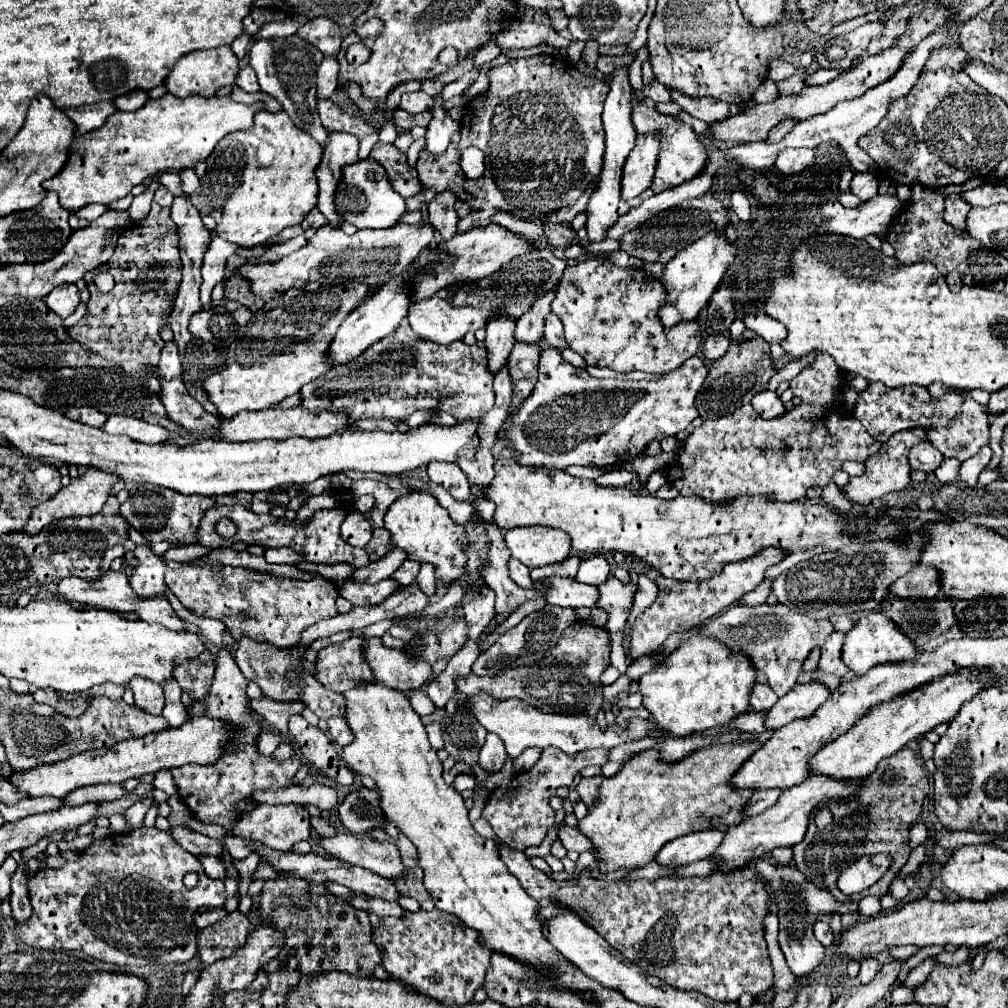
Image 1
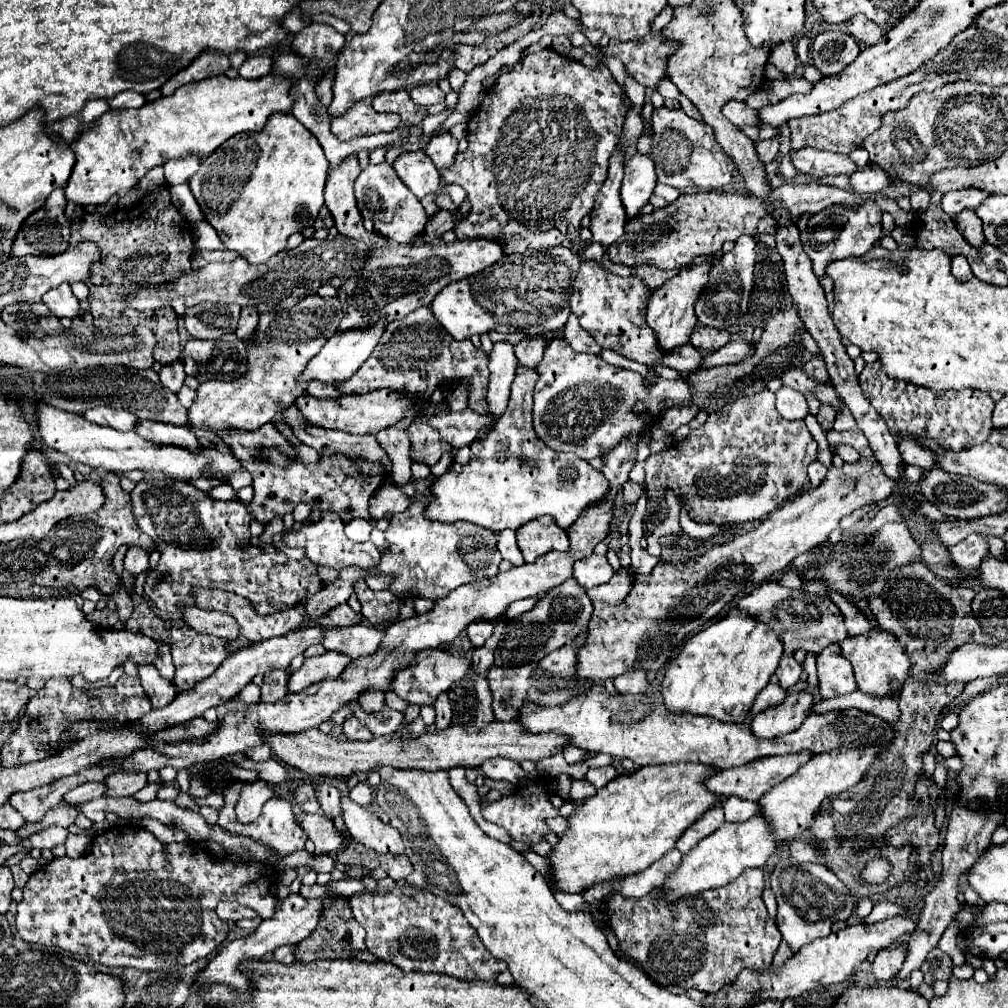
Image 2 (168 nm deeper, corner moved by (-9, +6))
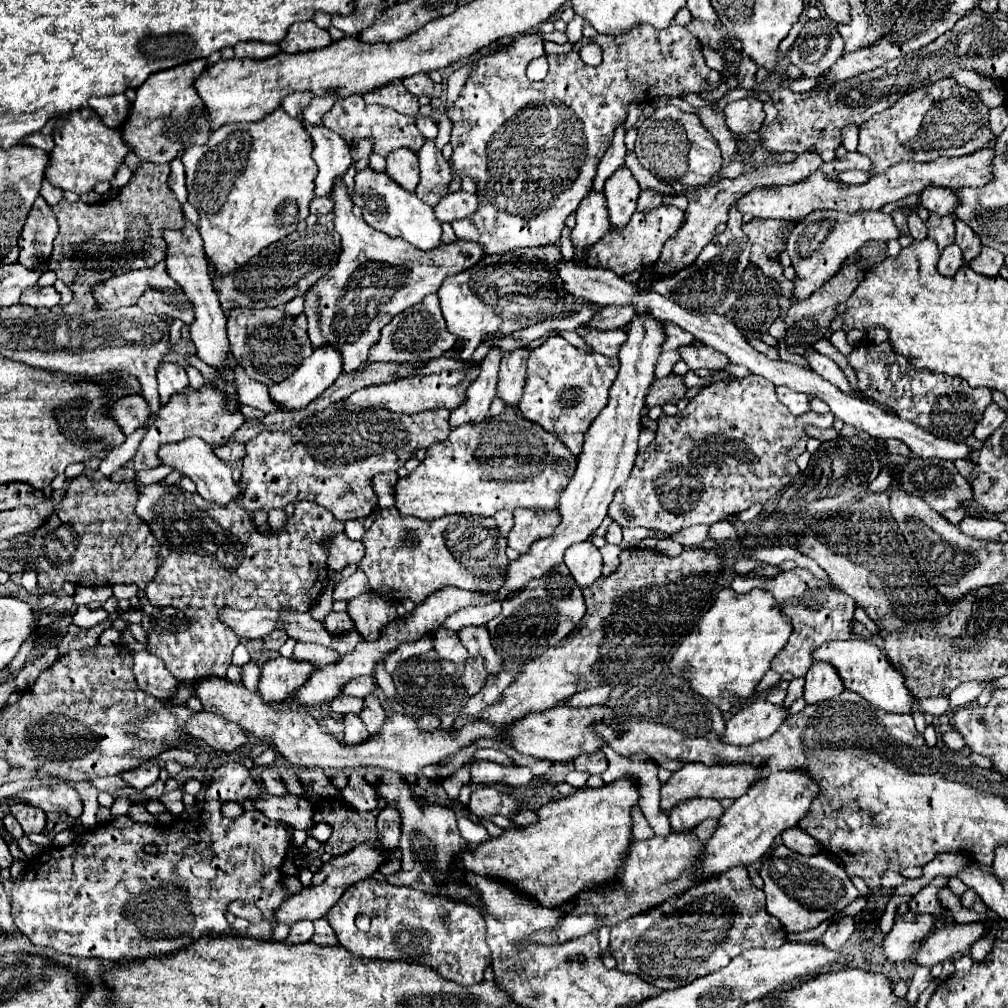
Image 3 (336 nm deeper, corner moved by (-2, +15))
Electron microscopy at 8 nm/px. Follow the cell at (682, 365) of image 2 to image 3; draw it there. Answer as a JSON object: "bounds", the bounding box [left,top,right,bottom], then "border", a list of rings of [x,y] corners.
{"bounds":[678,344,728,370],"border":[[[688,344],[688,346],[680,346],[678,348],[680,358],[688,364],[690,370],[698,370],[698,368],[712,368],[712,370],[720,370],[728,364],[726,356],[704,346],[704,344]]]}

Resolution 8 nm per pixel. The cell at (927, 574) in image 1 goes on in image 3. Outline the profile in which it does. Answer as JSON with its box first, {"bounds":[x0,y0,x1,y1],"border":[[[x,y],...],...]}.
{"bounds":[958,516,1004,540],"border":[[[966,516],[958,524],[958,528],[960,528],[960,532],[964,532],[976,540],[998,540],[1000,532],[1004,530],[1004,524],[998,520],[982,520],[982,518]]]}

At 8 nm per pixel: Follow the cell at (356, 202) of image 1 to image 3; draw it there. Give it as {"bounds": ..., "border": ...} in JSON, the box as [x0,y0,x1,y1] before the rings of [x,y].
{"bounds":[354,168,440,250],"border":[[[364,168],[354,178],[354,204],[362,208],[362,218],[374,230],[386,232],[388,236],[400,236],[412,246],[420,250],[432,250],[440,244],[440,222],[434,216],[432,206],[424,204],[414,192],[404,190],[396,184],[386,172],[376,172],[372,168]]]}

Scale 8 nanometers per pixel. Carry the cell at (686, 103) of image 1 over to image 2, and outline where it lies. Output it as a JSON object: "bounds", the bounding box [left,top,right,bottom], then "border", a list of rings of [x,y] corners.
{"bounds":[723,103,761,127],"border":[[[727,103],[723,107],[723,115],[737,127],[743,127],[743,125],[751,125],[751,127],[761,127],[761,119],[759,119],[759,113],[755,109],[749,109],[745,103]]]}

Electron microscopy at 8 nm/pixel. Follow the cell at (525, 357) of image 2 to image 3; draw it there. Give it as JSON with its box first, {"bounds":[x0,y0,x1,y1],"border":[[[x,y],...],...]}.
{"bounds":[498,348,530,404],"border":[[[518,348],[512,352],[504,352],[500,364],[500,378],[498,378],[498,396],[504,404],[518,404],[526,380],[526,360],[530,348]]]}

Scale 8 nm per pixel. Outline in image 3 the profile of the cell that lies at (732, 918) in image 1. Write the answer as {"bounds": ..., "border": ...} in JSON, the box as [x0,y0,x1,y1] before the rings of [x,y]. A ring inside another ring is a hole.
{"bounds":[610,866,786,990],"border":[[[736,866],[730,872],[692,886],[668,902],[668,908],[684,908],[680,906],[682,900],[690,900],[686,908],[692,908],[692,912],[666,914],[660,906],[648,912],[652,914],[652,944],[648,942],[646,924],[640,924],[640,920],[634,920],[634,926],[618,924],[612,928],[610,954],[618,970],[642,976],[660,990],[674,990],[700,976],[718,972],[748,948],[778,948],[786,940],[780,922],[766,912],[764,904],[758,904],[758,900],[764,902],[764,892],[752,884],[744,866]],[[648,952],[652,952],[652,956],[648,956]]]}

